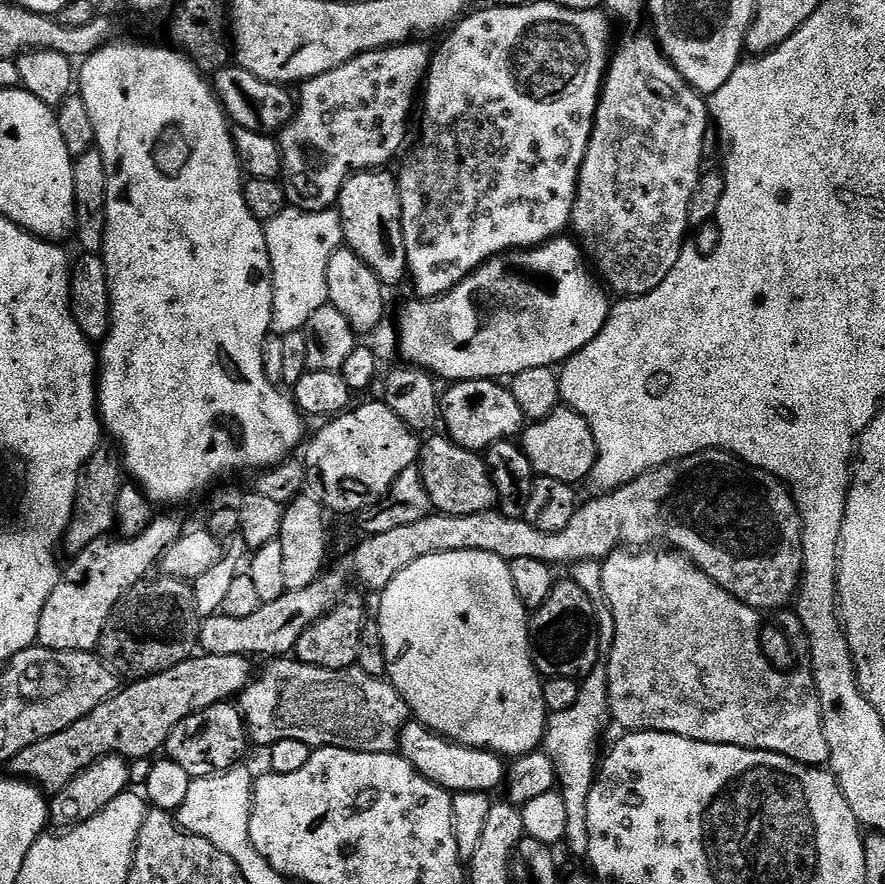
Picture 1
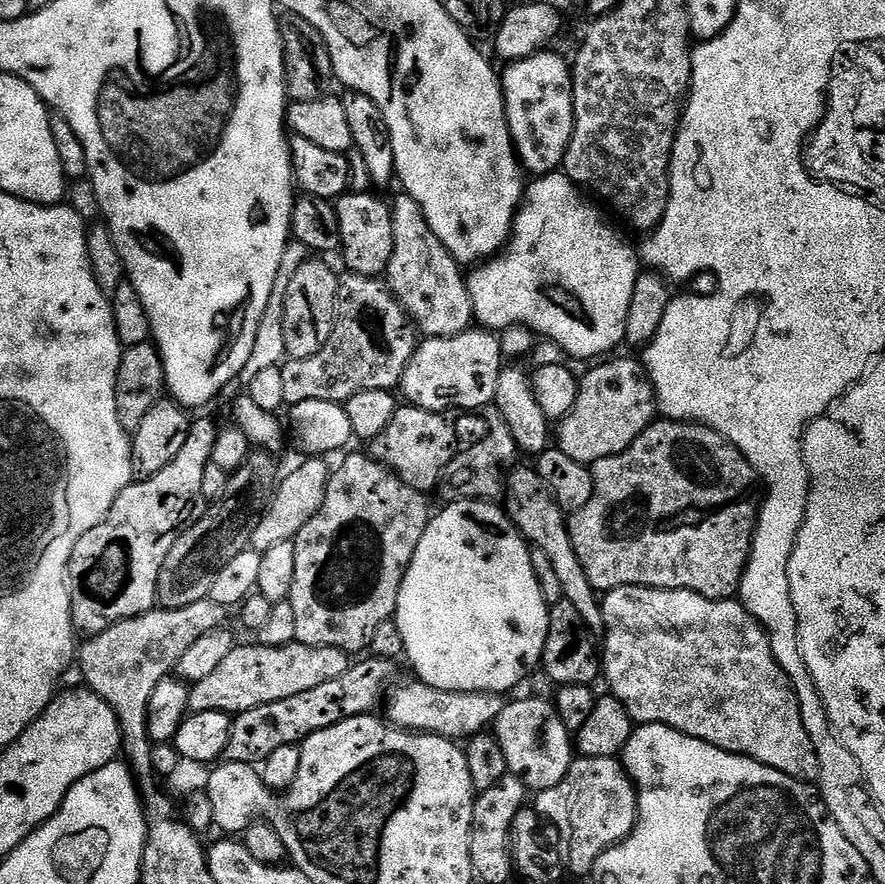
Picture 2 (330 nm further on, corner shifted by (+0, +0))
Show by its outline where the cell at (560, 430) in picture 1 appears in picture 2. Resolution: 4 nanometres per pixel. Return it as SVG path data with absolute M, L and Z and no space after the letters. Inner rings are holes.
M639 359L611 360L597 363L592 366L597 368L579 377L578 398L574 398L570 414L566 414L558 424L558 447L579 464L591 466L602 458L622 454L622 450L630 447L634 438L643 434L658 416L656 392L643 363Z

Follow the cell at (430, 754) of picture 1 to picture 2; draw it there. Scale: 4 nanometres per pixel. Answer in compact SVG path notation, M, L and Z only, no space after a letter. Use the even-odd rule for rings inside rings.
M518 700L505 703L502 714L498 714L494 725L496 741L502 746L502 754L506 754L506 762L511 775L523 782L525 789L539 794L558 786L562 778L566 778L568 767L574 759L574 740L562 726L562 718L558 718L556 705L549 700Z

